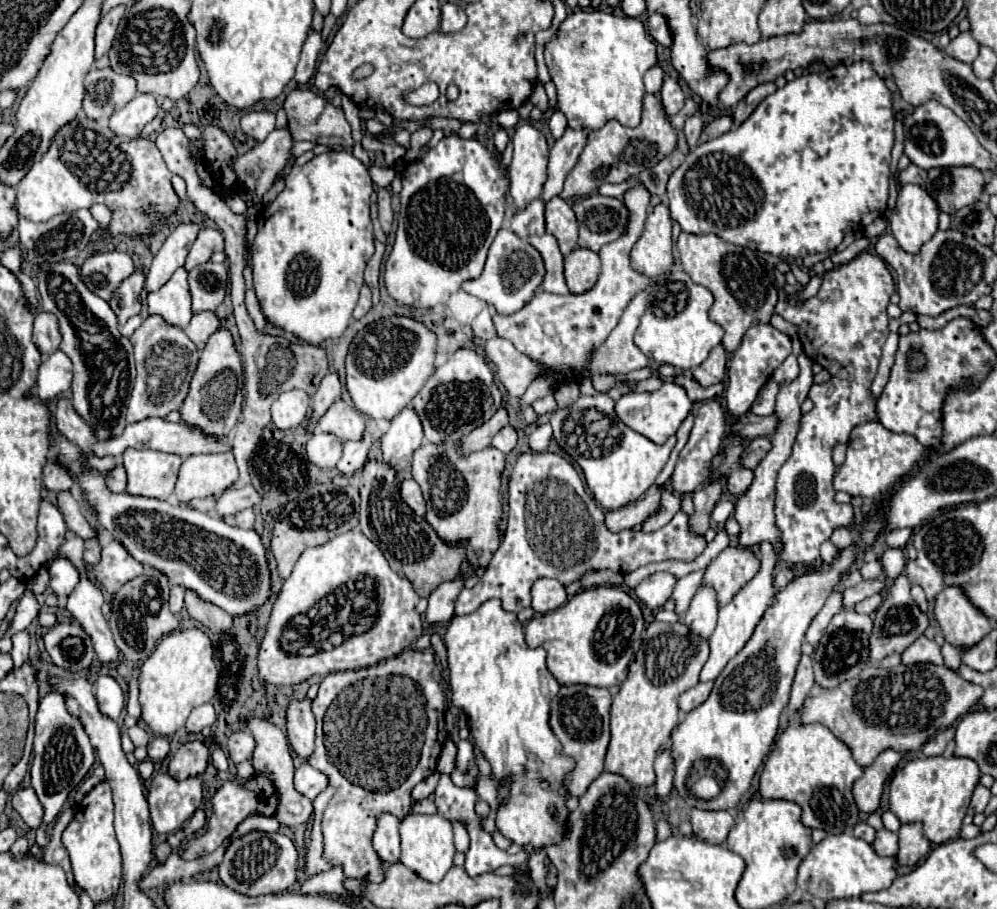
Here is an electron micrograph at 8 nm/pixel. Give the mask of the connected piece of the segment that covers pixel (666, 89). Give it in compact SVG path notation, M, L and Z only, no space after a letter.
M670 77L664 79L664 85L660 89L660 101L662 101L664 113L668 117L674 117L682 109L682 105L684 105L684 93L682 93L678 81L674 81Z

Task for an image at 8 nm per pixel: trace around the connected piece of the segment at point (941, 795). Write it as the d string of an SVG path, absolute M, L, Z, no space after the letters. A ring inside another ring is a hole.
M920 757L908 761L902 769L898 769L888 787L890 811L900 819L900 823L916 823L922 821L924 837L930 843L948 843L958 839L960 825L970 805L970 797L974 787L978 785L980 769L972 759L964 757Z

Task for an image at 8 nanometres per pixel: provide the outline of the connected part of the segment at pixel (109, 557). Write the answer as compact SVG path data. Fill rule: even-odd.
M114 539L102 543L102 557L98 565L92 565L90 569L96 583L102 583L102 587L110 595L118 593L124 583L132 581L132 577L138 577L142 573L142 565L134 561L132 555Z

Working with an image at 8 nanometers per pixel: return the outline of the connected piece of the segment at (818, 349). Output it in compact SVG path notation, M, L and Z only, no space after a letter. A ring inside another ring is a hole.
M868 251L854 257L850 263L844 263L822 277L820 291L806 299L802 305L792 307L788 301L778 301L774 313L784 317L786 321L794 323L798 327L798 337L802 341L804 353L820 363L826 371L832 373L832 379L822 385L812 385L808 397L814 401L814 409L810 413L804 413L800 419L800 429L796 435L796 443L792 447L790 459L780 467L778 481L776 481L776 525L782 531L782 543L784 551L780 555L780 561L784 565L810 565L814 561L820 561L820 545L830 539L832 531L838 527L852 529L854 523L854 509L850 503L840 505L834 501L834 487L832 479L836 473L834 461L832 461L832 449L838 441L848 443L850 431L856 425L868 423L876 419L876 397L870 393L872 379L878 369L880 349L888 337L888 315L886 307L890 303L890 295L894 293L894 279L884 263L882 257L872 255Z

